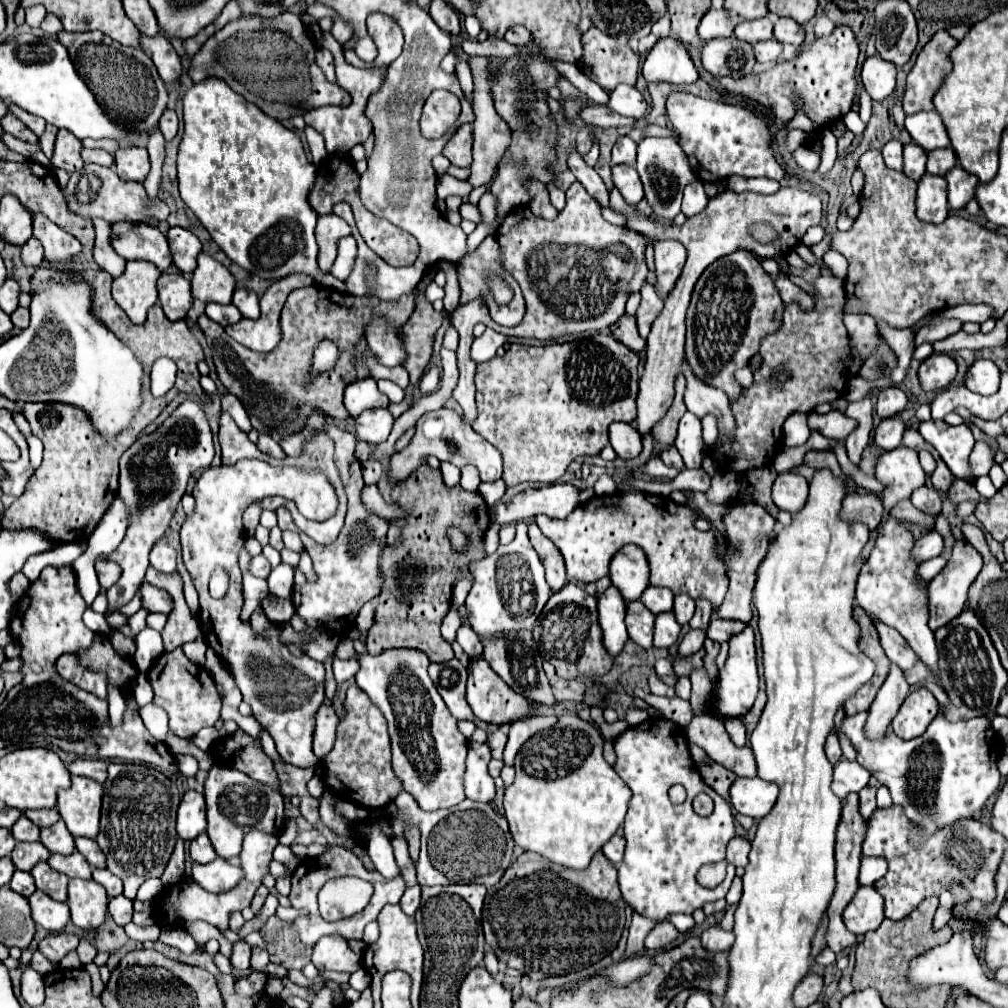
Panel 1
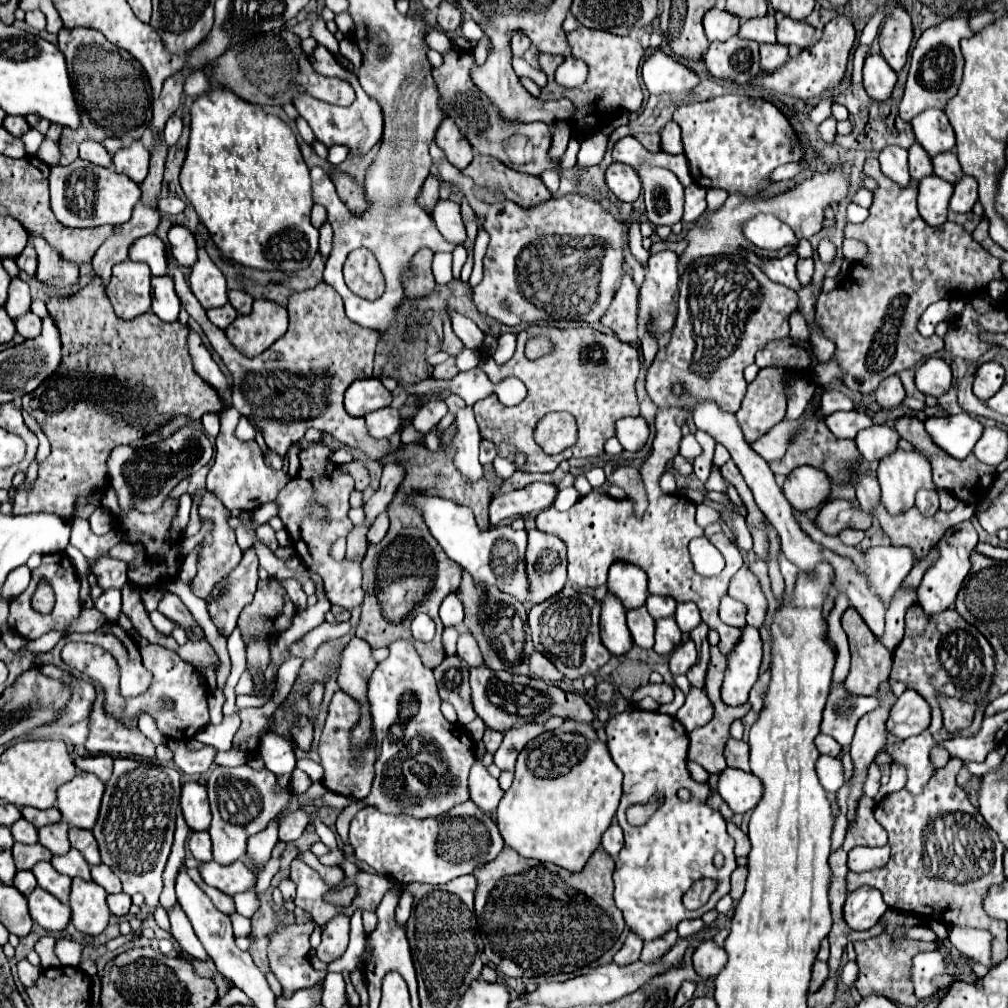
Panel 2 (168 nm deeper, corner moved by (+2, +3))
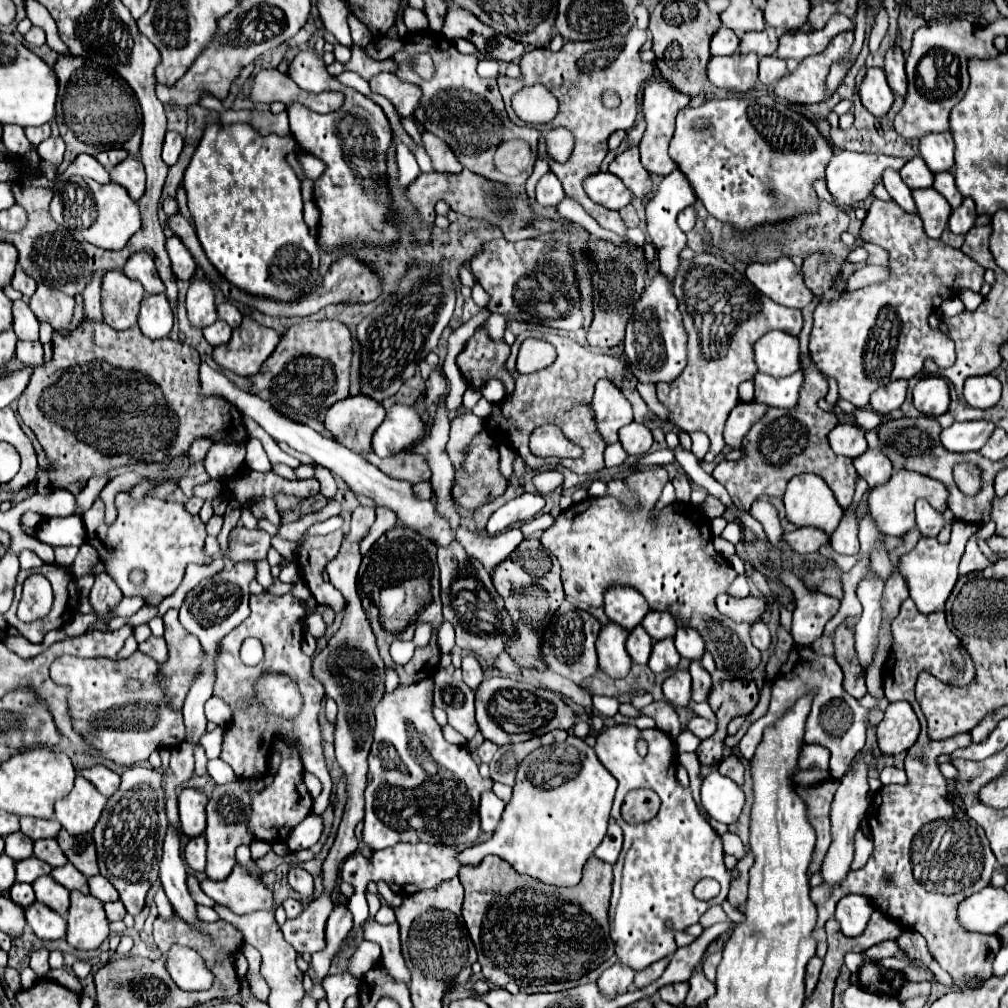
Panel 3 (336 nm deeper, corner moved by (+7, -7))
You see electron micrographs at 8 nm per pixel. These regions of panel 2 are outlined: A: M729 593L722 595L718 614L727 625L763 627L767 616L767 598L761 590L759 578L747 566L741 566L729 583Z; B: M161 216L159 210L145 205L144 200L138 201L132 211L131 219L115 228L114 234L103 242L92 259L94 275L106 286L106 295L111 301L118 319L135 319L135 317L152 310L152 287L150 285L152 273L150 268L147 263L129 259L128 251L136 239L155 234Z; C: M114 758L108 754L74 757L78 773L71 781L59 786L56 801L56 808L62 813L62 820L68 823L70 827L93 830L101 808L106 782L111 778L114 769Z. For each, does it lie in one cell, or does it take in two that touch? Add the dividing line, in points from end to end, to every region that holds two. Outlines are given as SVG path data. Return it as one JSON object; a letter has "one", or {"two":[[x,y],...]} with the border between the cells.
{"A":{"two":[[727,594],[739,600],[746,607],[746,624]]},"B":{"two":[[128,258],[117,262],[111,268],[111,275],[107,285]]},"C":{"two":[[78,770],[92,772],[105,784]]}}

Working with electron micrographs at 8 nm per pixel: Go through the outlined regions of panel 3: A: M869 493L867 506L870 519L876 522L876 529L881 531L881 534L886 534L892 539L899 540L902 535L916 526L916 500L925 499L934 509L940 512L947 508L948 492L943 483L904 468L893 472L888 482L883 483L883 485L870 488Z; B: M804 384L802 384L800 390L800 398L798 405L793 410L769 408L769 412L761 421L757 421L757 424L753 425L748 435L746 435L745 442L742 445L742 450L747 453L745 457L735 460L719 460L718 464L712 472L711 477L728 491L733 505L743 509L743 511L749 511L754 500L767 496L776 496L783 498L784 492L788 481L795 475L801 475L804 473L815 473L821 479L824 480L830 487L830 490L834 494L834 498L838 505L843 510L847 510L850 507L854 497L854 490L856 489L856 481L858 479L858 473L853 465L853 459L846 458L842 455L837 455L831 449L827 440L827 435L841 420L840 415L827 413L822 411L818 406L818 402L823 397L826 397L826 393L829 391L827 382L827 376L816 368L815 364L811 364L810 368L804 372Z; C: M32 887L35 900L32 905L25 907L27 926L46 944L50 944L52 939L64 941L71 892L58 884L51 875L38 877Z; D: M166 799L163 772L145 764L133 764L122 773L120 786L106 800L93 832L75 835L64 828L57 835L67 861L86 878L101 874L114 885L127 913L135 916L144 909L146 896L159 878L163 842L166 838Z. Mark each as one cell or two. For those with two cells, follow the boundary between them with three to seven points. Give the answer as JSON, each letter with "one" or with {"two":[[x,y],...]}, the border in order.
{"A":"one","B":"one","C":{"two":[[35,900],[43,902],[66,918]]},"D":{"two":[[92,832],[91,837],[94,843],[99,873]]}}

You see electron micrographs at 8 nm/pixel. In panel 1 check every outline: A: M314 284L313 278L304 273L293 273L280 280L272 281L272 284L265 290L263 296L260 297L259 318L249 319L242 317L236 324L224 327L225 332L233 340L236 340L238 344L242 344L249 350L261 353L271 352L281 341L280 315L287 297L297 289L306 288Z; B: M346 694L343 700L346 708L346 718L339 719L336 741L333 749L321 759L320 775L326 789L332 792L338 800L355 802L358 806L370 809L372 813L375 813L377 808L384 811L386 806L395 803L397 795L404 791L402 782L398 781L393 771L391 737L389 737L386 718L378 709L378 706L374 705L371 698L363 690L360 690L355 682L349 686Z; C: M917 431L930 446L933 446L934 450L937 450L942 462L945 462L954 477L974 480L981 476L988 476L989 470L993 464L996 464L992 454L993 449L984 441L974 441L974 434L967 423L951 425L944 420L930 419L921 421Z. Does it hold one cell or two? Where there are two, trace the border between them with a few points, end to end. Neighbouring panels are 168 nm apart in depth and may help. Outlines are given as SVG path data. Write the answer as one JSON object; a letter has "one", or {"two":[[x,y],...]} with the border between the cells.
{"A":"one","B":"one","C":{"two":[[976,442],[967,458],[971,479]]}}

